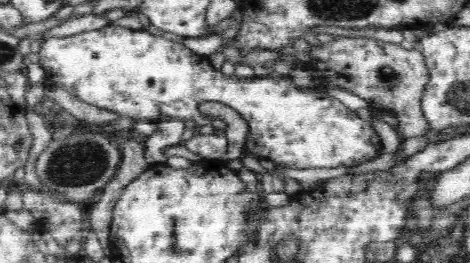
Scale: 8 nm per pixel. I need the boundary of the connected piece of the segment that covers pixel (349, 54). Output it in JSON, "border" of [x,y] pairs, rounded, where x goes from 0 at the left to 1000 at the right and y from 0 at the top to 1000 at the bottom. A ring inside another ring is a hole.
{"border":[[[715,141],[683,175],[666,175],[660,209],[662,228],[645,247],[662,274],[662,312],[634,335],[694,354],[698,331],[715,323],[781,384],[787,411],[830,422],[847,456],[845,498],[864,525],[898,517],[915,498],[896,411],[896,369],[913,312],[898,198],[791,144]]]}

